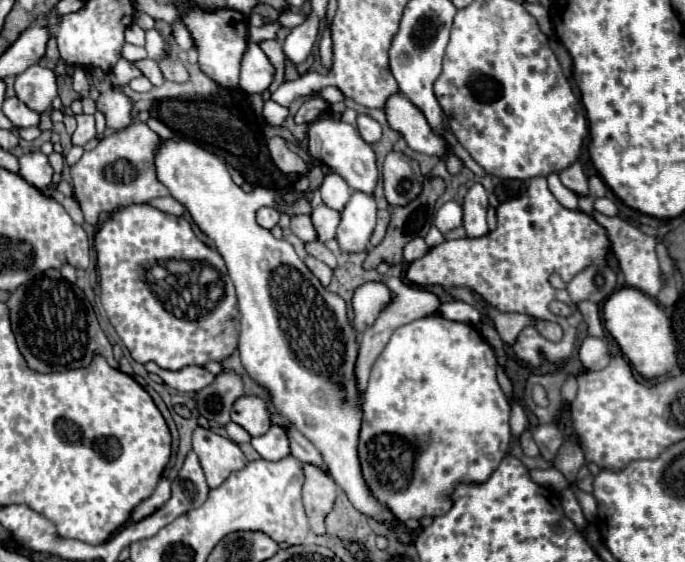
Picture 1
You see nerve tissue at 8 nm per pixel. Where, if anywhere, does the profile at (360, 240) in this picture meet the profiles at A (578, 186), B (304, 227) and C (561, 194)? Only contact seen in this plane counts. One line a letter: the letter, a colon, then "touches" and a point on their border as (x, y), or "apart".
A: apart
B: apart
C: apart

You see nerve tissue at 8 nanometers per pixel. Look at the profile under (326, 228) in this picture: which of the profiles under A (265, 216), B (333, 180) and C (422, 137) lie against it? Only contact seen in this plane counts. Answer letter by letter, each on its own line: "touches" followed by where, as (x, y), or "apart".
A: apart
B: touches (331, 207)
C: apart

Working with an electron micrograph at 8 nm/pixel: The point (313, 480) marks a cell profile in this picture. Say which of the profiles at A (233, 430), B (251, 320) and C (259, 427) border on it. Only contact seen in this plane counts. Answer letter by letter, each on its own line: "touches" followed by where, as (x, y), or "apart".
A: apart
B: touches (334, 481)
C: apart

